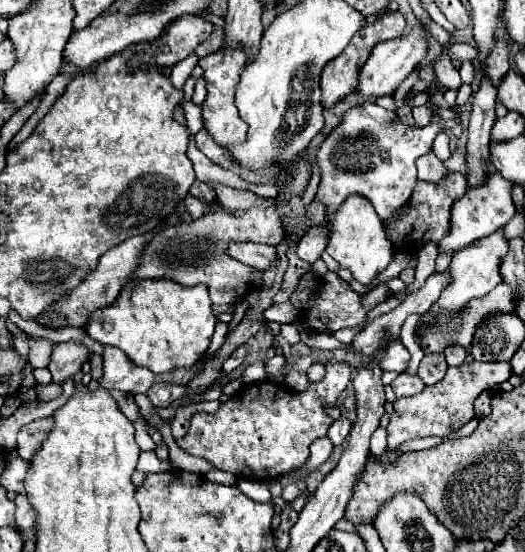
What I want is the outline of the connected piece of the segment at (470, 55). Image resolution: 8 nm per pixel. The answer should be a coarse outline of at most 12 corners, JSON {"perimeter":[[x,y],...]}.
{"perimeter":[[453,43],[459,61],[477,61],[477,49],[465,43]]}

